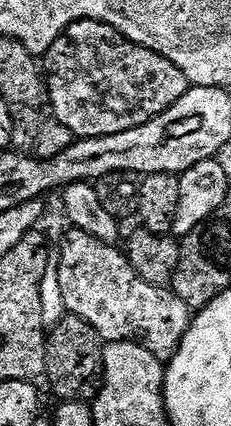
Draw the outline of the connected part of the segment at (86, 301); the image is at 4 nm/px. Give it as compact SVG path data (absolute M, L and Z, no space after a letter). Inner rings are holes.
M80 230L70 233L61 248L61 257L58 260L56 257L55 260L55 266L59 270L59 290L63 290L66 313L86 320L100 334L102 341L132 340L133 343L151 350L151 354L155 354L155 358L162 362L172 360L187 334L189 325L193 323L194 313L187 306L187 302L183 302L183 298L176 296L168 287L139 278L128 255L122 249L120 252L119 249L113 248L117 246L112 243Z

